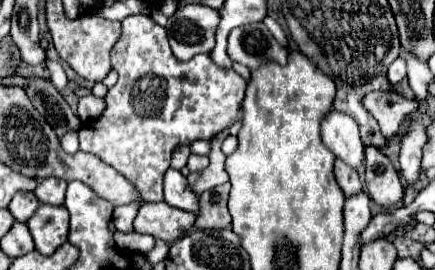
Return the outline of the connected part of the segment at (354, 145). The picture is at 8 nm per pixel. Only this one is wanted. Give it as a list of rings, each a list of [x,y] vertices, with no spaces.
[[[332,110],[322,120],[322,140],[336,158],[346,162],[354,170],[362,166],[364,144],[358,134],[358,124],[350,114]]]

